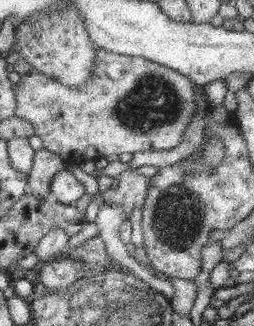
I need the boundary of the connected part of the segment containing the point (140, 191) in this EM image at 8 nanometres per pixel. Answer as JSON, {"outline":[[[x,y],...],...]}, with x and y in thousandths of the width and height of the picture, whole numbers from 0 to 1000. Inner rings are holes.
{"outline":[[[516,515],[476,528],[461,543],[469,546],[465,577],[429,577],[402,589],[402,607],[390,617],[417,629],[449,626],[476,635],[492,669],[508,672],[531,635],[567,629],[591,546]]]}

